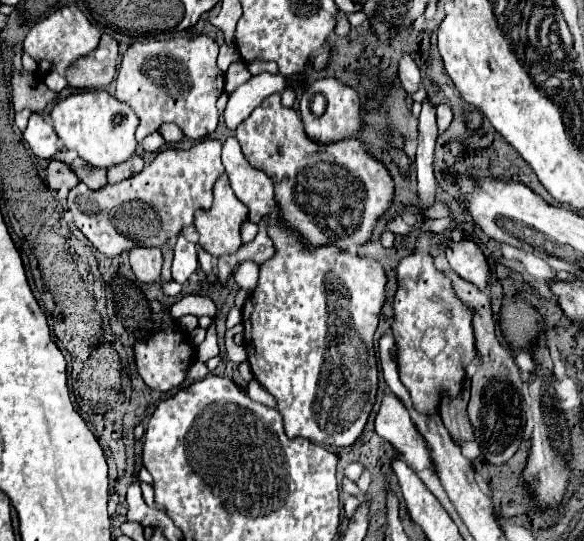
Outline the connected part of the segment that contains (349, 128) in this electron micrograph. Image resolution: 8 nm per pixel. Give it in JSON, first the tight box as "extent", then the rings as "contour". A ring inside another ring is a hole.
{"extent":[298,77,362,143],"contour":[[[322,77],[322,79],[316,79],[312,81],[310,85],[304,87],[304,91],[300,93],[300,101],[298,101],[298,107],[300,107],[300,115],[302,115],[302,121],[304,121],[304,131],[308,137],[312,139],[326,139],[326,143],[336,143],[336,141],[342,141],[342,139],[348,139],[352,135],[356,135],[360,129],[362,129],[362,123],[360,123],[360,99],[358,99],[358,93],[340,83],[338,79],[334,77]],[[320,93],[326,97],[326,111],[322,115],[314,115],[310,111],[310,105],[312,105],[312,97]]]}

